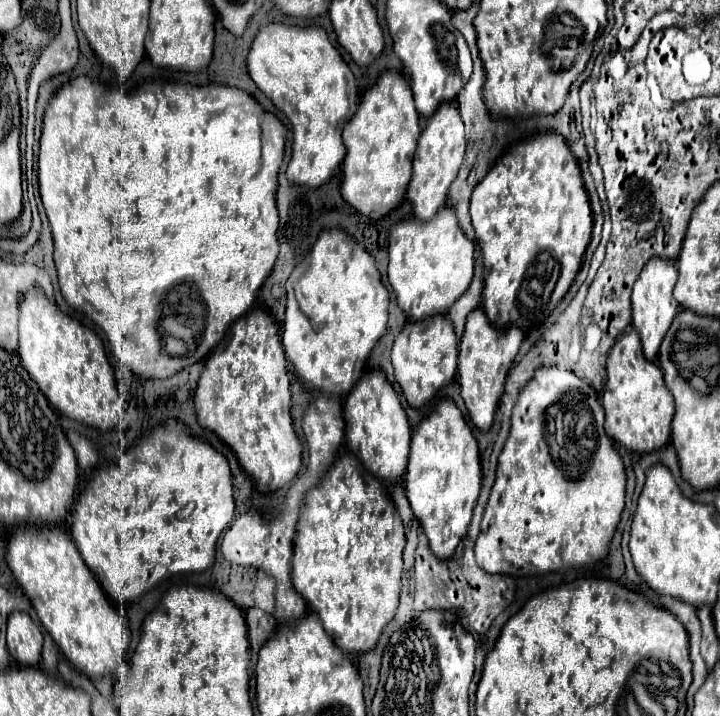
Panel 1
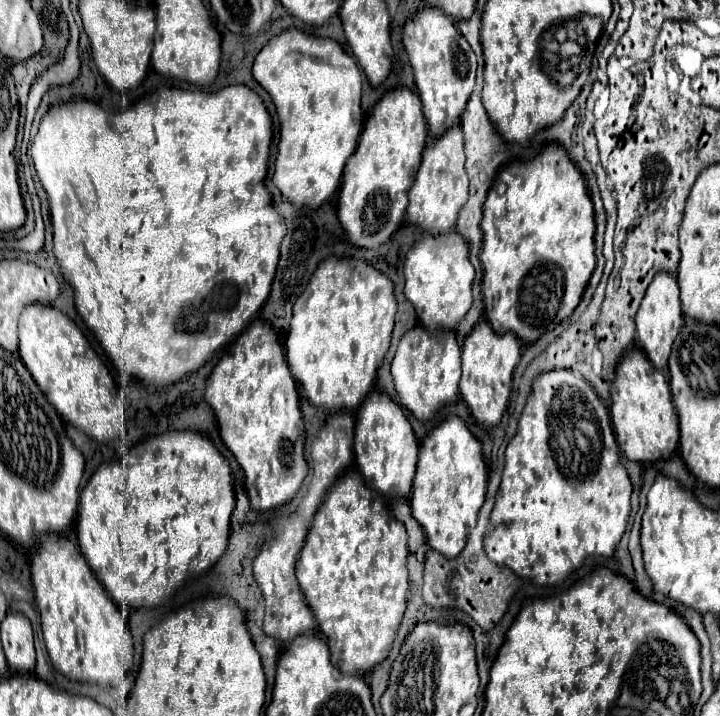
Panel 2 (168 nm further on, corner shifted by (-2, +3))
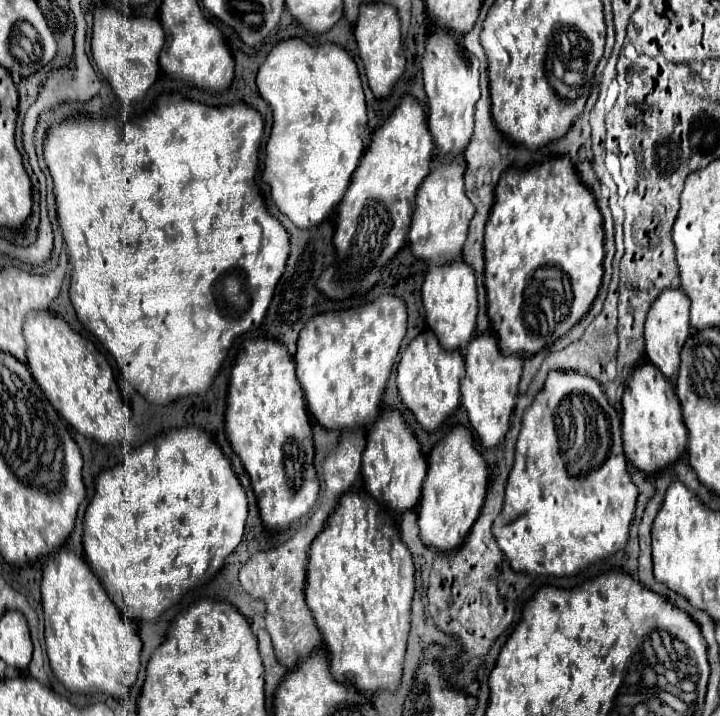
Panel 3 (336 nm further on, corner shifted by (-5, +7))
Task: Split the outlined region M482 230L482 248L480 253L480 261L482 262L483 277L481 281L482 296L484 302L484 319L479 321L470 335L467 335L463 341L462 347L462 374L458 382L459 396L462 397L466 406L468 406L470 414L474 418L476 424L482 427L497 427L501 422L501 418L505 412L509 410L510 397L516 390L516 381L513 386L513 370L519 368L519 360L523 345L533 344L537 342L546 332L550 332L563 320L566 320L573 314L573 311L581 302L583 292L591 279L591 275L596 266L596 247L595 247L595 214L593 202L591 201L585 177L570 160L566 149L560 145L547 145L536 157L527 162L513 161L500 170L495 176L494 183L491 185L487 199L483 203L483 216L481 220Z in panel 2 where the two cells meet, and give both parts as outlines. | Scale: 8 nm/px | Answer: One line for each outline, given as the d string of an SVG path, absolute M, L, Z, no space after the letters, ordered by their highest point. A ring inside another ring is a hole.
M547 145L536 157L527 162L513 161L500 170L495 176L494 183L491 185L487 199L483 203L483 216L481 220L482 230L482 248L480 261L482 262L483 277L481 281L482 296L484 302L484 320L488 321L496 333L500 335L512 334L516 336L523 345L537 342L546 332L550 332L563 320L566 320L573 314L573 311L581 302L583 292L591 279L591 275L596 266L596 247L595 247L595 214L593 202L591 201L585 177L570 160L566 149L560 145Z
M483 319L474 326L461 347L462 374L458 382L459 396L462 397L462 400L468 406L476 424L488 428L497 427L504 413L509 410L510 397L512 397L513 392L516 390L516 381L513 386L513 370L515 370L515 367L519 368L518 362L523 343L512 334L500 335L496 333L491 329L488 321Z

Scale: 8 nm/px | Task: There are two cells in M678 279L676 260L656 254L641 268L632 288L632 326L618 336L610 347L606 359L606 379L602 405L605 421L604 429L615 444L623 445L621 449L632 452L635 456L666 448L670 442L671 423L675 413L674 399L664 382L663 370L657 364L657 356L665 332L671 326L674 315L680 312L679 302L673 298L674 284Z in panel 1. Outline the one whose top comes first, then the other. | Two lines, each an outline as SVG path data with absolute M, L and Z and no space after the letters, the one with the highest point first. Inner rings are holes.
M656 254L641 268L632 288L632 328L637 331L643 354L650 361L657 361L658 352L665 332L671 326L674 315L680 312L679 302L673 298L674 284L678 279L676 260Z
M629 327L610 347L604 380L602 405L607 436L635 456L666 448L675 413L674 399L665 385L663 370L657 361L645 358L640 337L634 328Z

